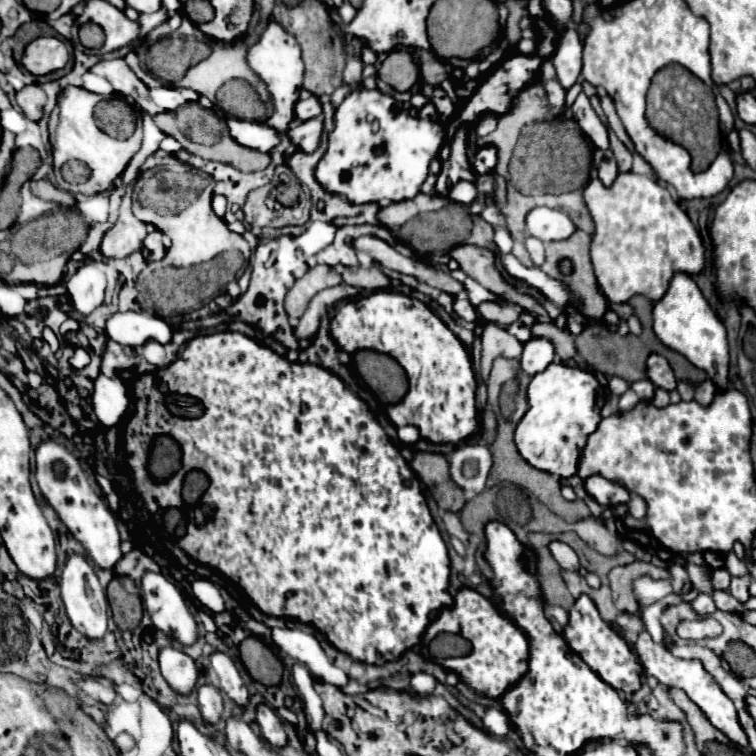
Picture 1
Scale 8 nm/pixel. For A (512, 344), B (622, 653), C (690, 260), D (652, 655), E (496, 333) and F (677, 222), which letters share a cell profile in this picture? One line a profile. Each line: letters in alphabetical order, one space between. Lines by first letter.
A E
B
C F
D

